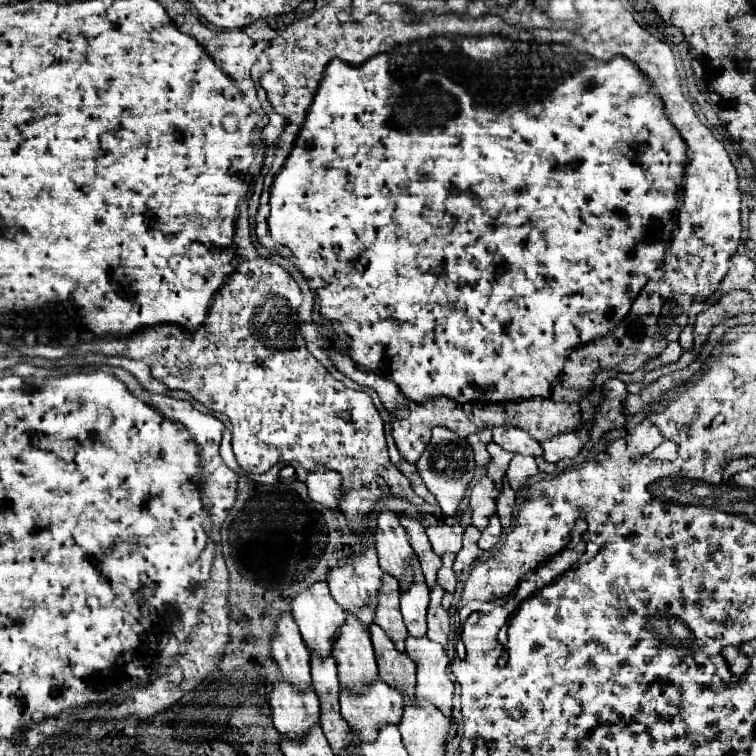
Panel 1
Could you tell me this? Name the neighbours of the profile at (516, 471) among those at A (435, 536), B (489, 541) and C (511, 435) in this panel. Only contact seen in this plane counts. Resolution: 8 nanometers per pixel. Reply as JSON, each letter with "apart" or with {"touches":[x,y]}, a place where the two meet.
{"A":"apart","B":"apart","C":{"touches":[525,454]}}

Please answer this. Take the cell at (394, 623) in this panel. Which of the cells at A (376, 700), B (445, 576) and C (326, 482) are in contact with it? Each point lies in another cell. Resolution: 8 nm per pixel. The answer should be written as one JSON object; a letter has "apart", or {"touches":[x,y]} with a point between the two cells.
{"A":"apart","B":"apart","C":"apart"}

